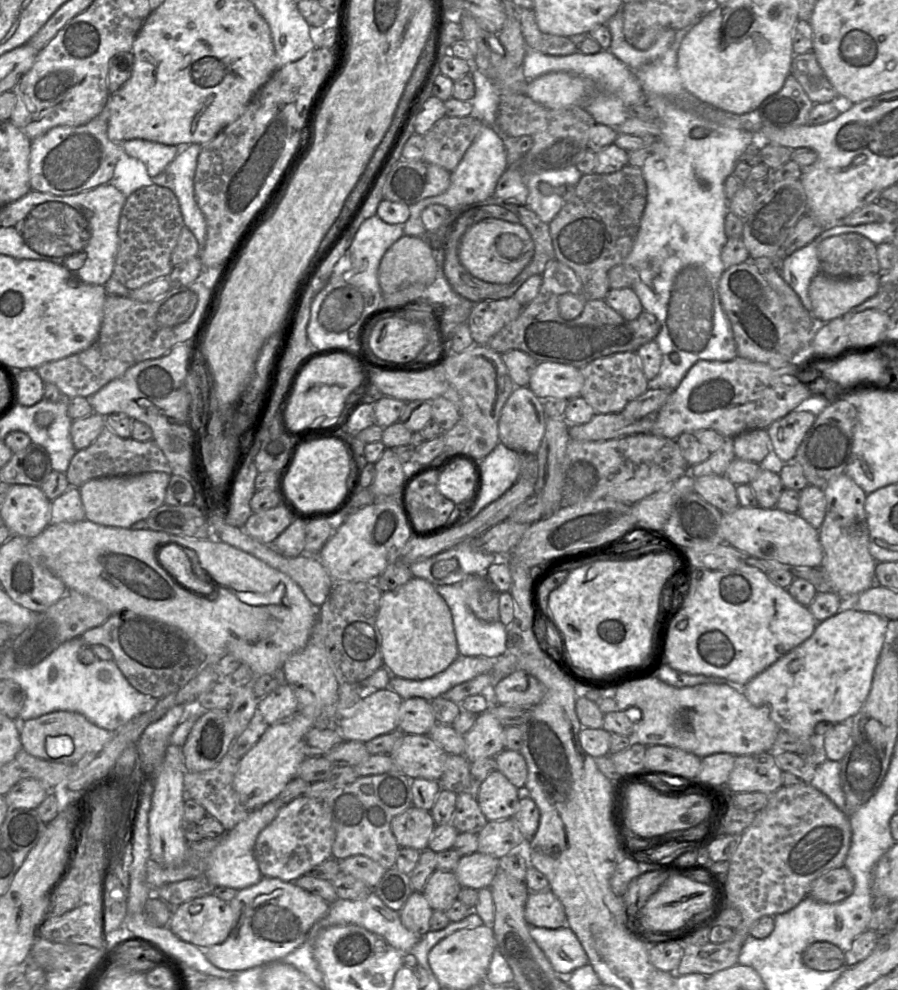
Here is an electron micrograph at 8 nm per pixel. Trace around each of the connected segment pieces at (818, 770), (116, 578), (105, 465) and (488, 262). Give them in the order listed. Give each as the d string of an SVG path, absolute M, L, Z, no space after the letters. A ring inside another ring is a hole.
M828 759L823 761L812 770L810 784L825 794L838 809L846 813L840 762Z
M87 519L74 523L49 524L39 535L30 539L31 554L39 562L46 566L50 572L59 578L68 590L75 590L83 595L91 597L104 604L110 611L110 615L131 611L137 615L155 619L159 622L173 626L181 630L203 653L206 657L206 663L216 663L221 657L230 654L235 656L240 663L247 664L253 674L252 679L242 688L235 690L235 695L231 706L228 708L228 718L233 724L233 734L235 738L239 736L248 726L252 716L257 710L258 700L253 691L254 682L261 676L271 673L276 669L282 668L285 661L295 652L302 650L312 633L312 628L318 619L318 608L312 604L306 597L299 585L288 575L272 568L257 559L256 557L239 550L229 544L221 541L211 541L210 539L188 538L179 535L168 534L162 531L153 531L150 529L131 530L130 528L103 526L93 523ZM166 544L175 544L179 546L184 554L179 556L178 566L168 565L174 573L172 576L158 561L157 551Z
M105 426L90 446L76 451L65 474L69 485L79 488L95 478L132 476L148 472L164 472L172 475L169 462L157 443L153 439L139 442L131 437L121 438Z
M495 218L484 219L471 226L461 237L458 249L459 260L470 274L472 274L475 278L479 280L495 284L509 284L510 282L512 282L530 263L533 255L534 255L534 243L531 239L528 230L521 223L511 223L504 221L502 219L495 219ZM502 234L513 234L518 236L523 241L524 243L523 251L522 254L517 259L511 260L506 257L503 257L497 250L496 241L498 237Z

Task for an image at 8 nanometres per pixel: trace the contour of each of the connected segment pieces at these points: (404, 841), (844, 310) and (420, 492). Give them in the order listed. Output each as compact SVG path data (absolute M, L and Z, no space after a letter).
M415 806L409 807L391 821L391 831L399 847L420 852L428 848L435 826L430 812Z
M819 272L809 286L811 315L824 323L848 316L854 307L874 297L879 285L880 274L856 278L832 278Z
M434 470L428 471L408 487L406 506L417 530L425 531L443 524L455 510L456 504L437 488L439 475Z

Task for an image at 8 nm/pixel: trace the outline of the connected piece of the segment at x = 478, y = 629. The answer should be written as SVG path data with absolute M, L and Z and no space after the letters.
M461 583L437 585L435 588L451 611L459 655L498 658L506 653L507 627L500 620L487 622L477 618L466 603Z

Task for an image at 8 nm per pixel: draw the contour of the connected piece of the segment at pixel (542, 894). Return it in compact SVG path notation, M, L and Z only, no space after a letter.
M550 889L529 893L525 919L529 925L549 929L558 929L567 924L564 907Z

